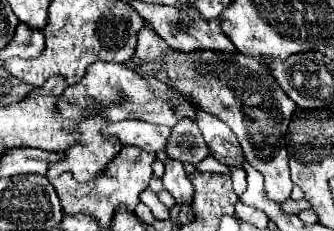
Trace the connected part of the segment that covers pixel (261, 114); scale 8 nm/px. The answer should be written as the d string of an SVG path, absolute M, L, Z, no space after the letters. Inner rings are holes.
M148 26L138 32L134 56L136 58L130 58L126 62L130 68L136 68L146 78L150 76L150 70L164 66L170 78L168 86L172 90L176 90L202 110L218 116L232 128L244 150L244 158L250 162L250 166L264 174L266 198L272 198L276 202L290 198L292 180L288 172L288 152L284 136L296 104L286 96L276 78L268 72L266 60L230 56L212 50L194 50L190 54L176 52L168 48L168 44L164 44L164 40L156 36Z

